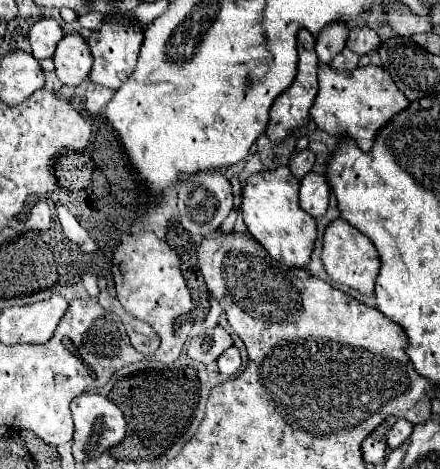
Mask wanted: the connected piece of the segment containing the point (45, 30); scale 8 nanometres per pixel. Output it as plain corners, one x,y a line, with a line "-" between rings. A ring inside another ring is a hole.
40,19
30,27
28,39
32,47
32,55
40,61
54,55
58,41
64,37
56,19

